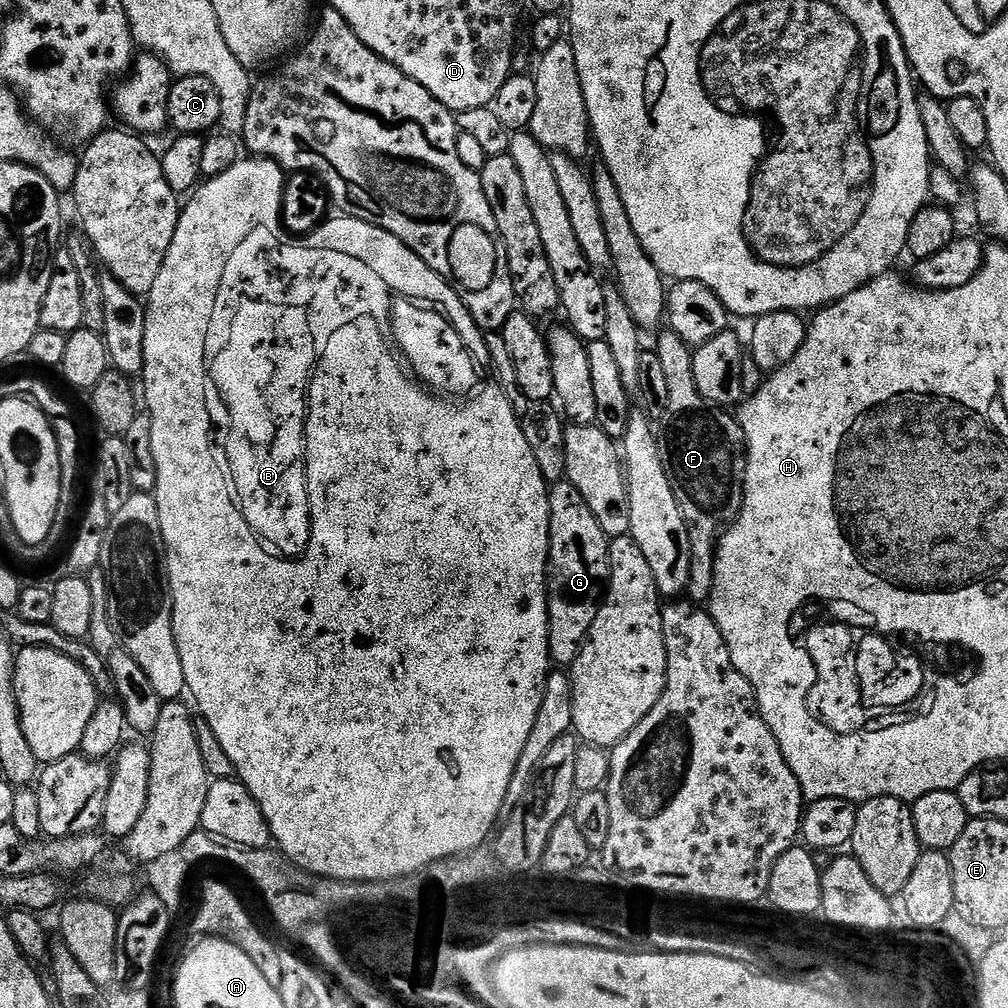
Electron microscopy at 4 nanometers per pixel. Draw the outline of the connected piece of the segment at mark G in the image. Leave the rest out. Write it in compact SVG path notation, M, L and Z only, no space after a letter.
M567 478L560 479L551 485L548 494L550 506L550 534L548 535L548 654L551 663L556 666L571 666L580 657L580 649L588 639L588 631L598 617L601 601L605 597L606 585L609 583L609 541L610 538L598 526L598 518L590 514L586 498L578 494Z

